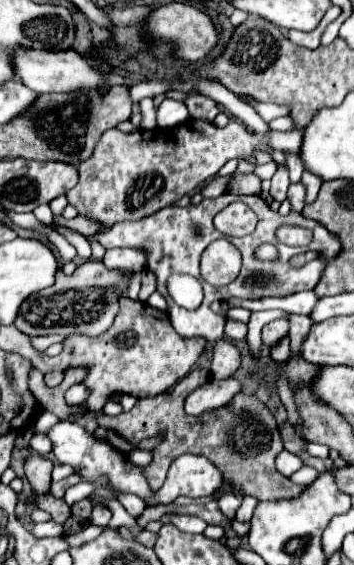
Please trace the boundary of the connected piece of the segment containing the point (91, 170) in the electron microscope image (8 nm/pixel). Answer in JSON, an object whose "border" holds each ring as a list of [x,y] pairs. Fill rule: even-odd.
{"border":[[[188,121],[180,127],[172,127],[172,129],[152,129],[152,131],[134,131],[134,133],[122,133],[120,129],[110,129],[102,135],[102,139],[98,141],[98,147],[94,151],[94,155],[88,161],[82,161],[78,165],[78,185],[72,187],[66,197],[68,203],[76,207],[78,215],[90,217],[92,221],[102,223],[104,227],[102,231],[112,229],[116,223],[122,221],[138,221],[144,219],[148,215],[154,215],[156,211],[174,205],[174,201],[182,199],[184,195],[192,193],[200,183],[206,183],[206,179],[216,177],[216,173],[230,161],[230,159],[240,159],[244,155],[252,155],[254,149],[268,149],[268,145],[272,145],[274,149],[286,149],[292,153],[300,153],[302,147],[302,131],[286,131],[286,133],[278,133],[278,131],[270,131],[268,137],[250,133],[242,123],[230,121],[224,129],[214,127],[208,121]]]}

